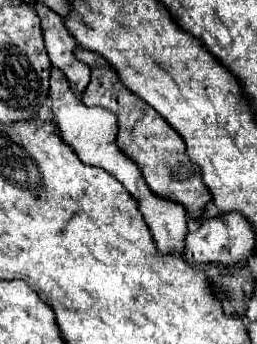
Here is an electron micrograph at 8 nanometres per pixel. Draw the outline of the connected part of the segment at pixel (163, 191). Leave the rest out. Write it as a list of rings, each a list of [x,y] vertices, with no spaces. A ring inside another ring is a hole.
[[[75,48],[75,58],[91,68],[91,82],[81,98],[83,104],[107,108],[117,116],[117,126],[119,126],[117,146],[139,166],[149,190],[153,190],[153,194],[157,194],[159,198],[167,198],[183,204],[189,218],[197,220],[203,214],[205,204],[211,200],[211,194],[201,180],[199,166],[195,166],[185,154],[185,142],[179,136],[179,132],[175,132],[167,124],[167,120],[159,116],[159,112],[155,112],[147,102],[143,102],[139,96],[127,90],[119,82],[111,64],[103,60],[99,54]]]

